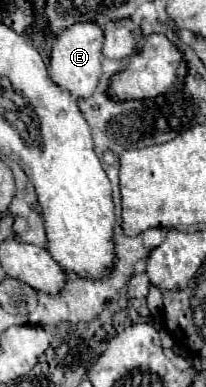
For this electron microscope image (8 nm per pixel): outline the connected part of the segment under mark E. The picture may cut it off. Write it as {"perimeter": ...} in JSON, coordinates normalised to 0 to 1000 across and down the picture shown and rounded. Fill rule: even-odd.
{"perimeter":[[[364,59],[316,75],[257,111],[238,194],[267,220],[325,230],[345,245],[383,256],[422,256],[461,240],[490,199],[490,121],[500,121],[500,85],[461,59]]]}

